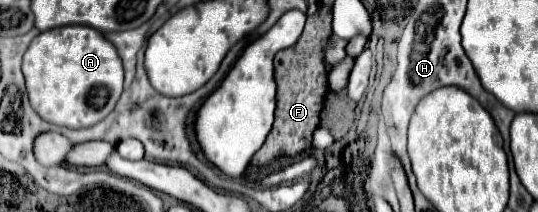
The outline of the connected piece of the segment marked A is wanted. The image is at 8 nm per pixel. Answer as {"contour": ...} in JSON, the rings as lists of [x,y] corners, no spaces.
{"contour":[[[68,25],[40,33],[24,53],[26,89],[36,113],[60,127],[82,129],[100,123],[122,93],[122,59],[112,43],[96,29]]]}

